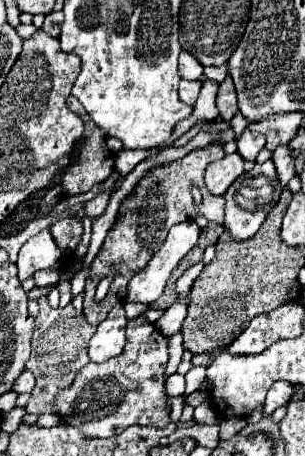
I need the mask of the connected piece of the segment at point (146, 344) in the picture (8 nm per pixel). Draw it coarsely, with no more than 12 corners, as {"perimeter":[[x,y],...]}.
{"perimeter":[[128,321],[54,399],[86,439],[170,423],[168,339]]}

